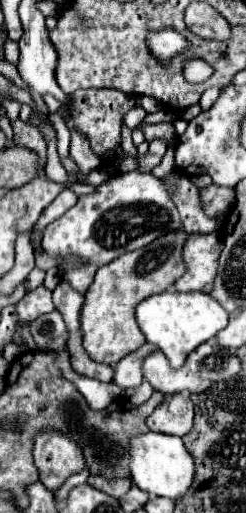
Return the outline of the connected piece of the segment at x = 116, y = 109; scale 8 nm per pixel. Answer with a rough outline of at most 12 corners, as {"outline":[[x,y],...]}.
{"outline":[[77,89],[69,117],[97,155],[121,145],[133,97]]}

